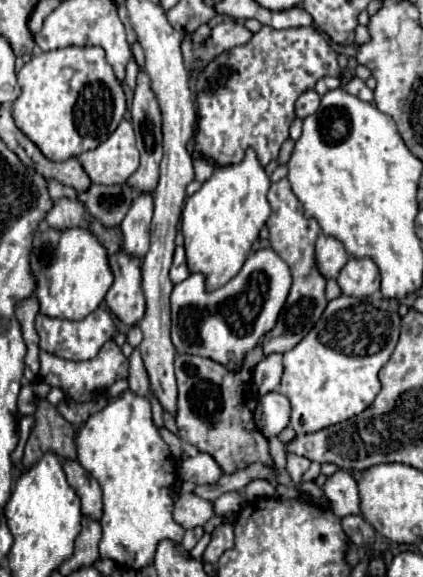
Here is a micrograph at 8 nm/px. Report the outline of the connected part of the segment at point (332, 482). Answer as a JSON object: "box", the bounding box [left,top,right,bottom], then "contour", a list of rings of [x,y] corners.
{"box":[324,469,360,517],"contour":[[[338,469],[334,475],[330,475],[324,483],[324,495],[332,503],[330,509],[338,517],[354,515],[360,513],[360,497],[358,497],[358,487],[356,481],[348,471]]]}

